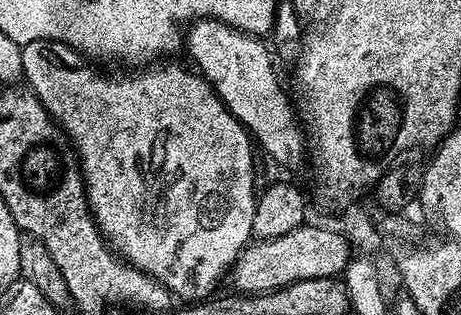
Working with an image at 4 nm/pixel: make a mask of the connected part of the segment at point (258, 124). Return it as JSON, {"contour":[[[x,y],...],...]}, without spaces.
{"contour":[[[196,19],[186,30],[183,37],[185,51],[195,61],[194,66],[206,80],[212,85],[214,91],[225,107],[244,124],[245,128],[252,135],[256,144],[279,164],[291,169],[299,166],[305,157],[305,147],[307,149],[307,139],[299,124],[297,113],[279,85],[279,79],[273,67],[274,58],[270,48],[258,36],[248,35],[243,31],[236,30],[218,19]]]}

